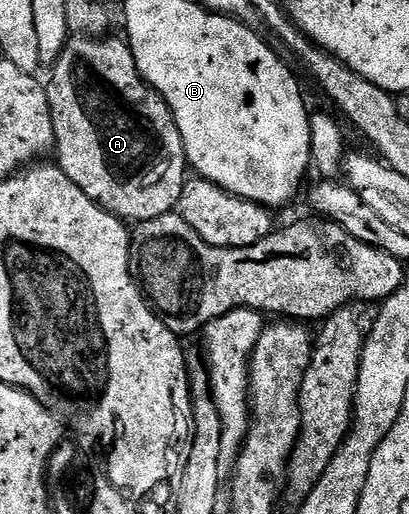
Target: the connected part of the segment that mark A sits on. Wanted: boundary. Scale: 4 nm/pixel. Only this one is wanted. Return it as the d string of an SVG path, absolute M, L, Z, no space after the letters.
M69 36L62 55L51 66L52 78L46 81L46 88L56 140L54 157L66 179L74 187L82 187L106 212L128 223L153 221L179 206L182 187L190 173L188 156L166 99L142 79L127 40L112 36Z

